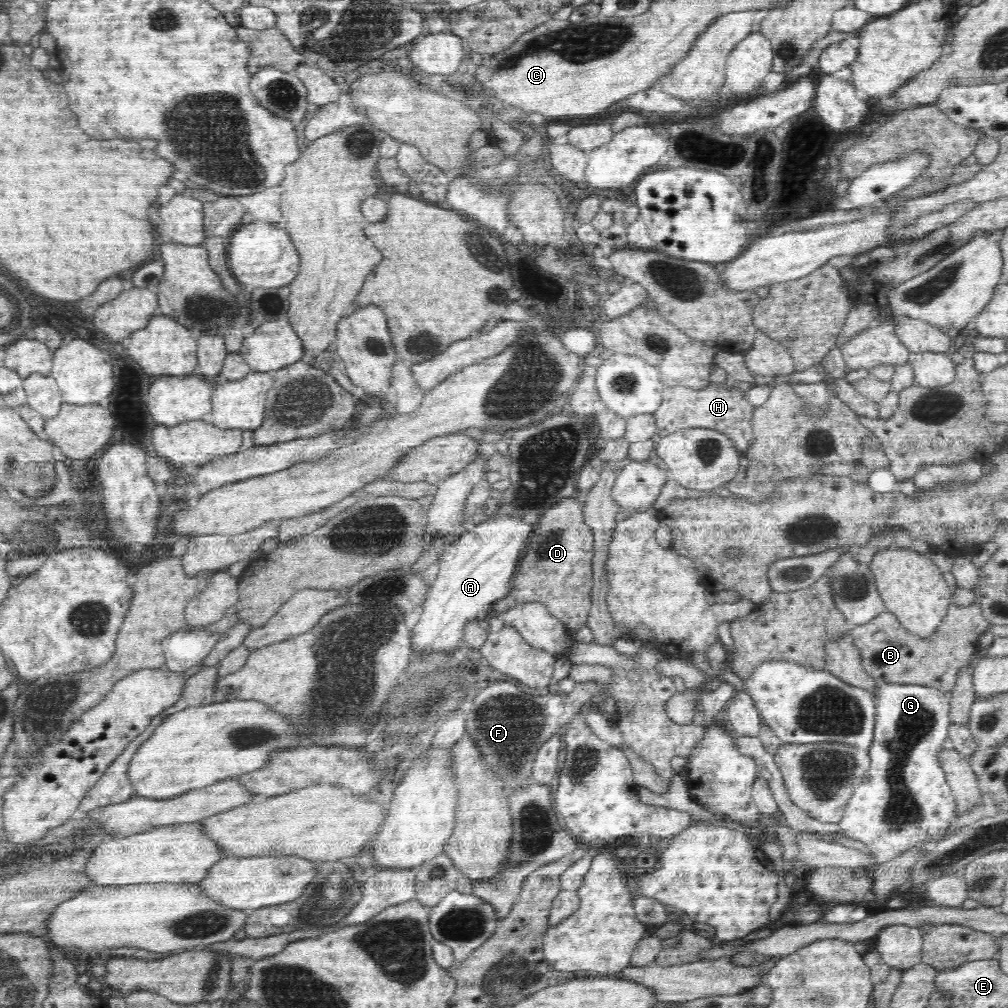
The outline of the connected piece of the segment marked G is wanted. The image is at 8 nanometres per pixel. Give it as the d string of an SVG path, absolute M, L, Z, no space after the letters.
M886 682L886 684L877 684L876 686L876 716L874 726L874 738L872 740L872 746L869 748L869 756L872 764L868 768L868 774L865 774L865 778L858 785L857 789L854 789L854 795L850 798L850 801L845 806L844 814L842 818L837 822L841 832L852 840L859 840L864 842L868 846L868 852L876 857L876 863L885 863L893 858L896 858L901 852L908 850L908 848L920 845L922 850L926 843L936 844L942 839L945 839L946 831L949 830L949 822L956 816L957 805L955 796L953 795L951 785L947 782L945 772L939 763L939 752L946 748L946 742L948 738L948 727L950 726L950 707L948 706L948 695L945 692L930 688L928 686L922 686L920 684L892 684Z

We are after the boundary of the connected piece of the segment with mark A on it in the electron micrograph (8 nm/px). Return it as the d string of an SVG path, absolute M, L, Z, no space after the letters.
M492 516L490 520L466 530L454 539L454 544L445 547L439 556L436 580L422 603L424 610L410 632L414 650L412 658L423 653L456 650L462 636L454 634L464 632L466 624L478 620L482 614L489 616L492 613L492 604L510 593L517 563L535 528L535 525L514 516Z

